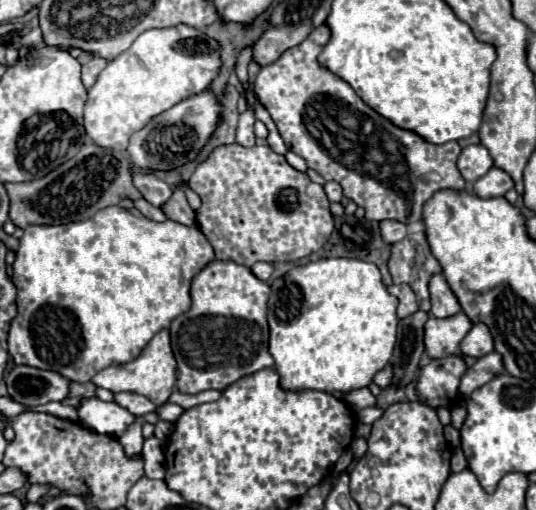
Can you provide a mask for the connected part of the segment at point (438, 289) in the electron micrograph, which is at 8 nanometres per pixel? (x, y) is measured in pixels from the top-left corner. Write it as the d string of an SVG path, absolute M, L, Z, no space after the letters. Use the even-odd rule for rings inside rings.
M434 274L430 280L430 300L432 300L432 314L436 318L448 318L462 310L458 298L450 290L442 274Z

